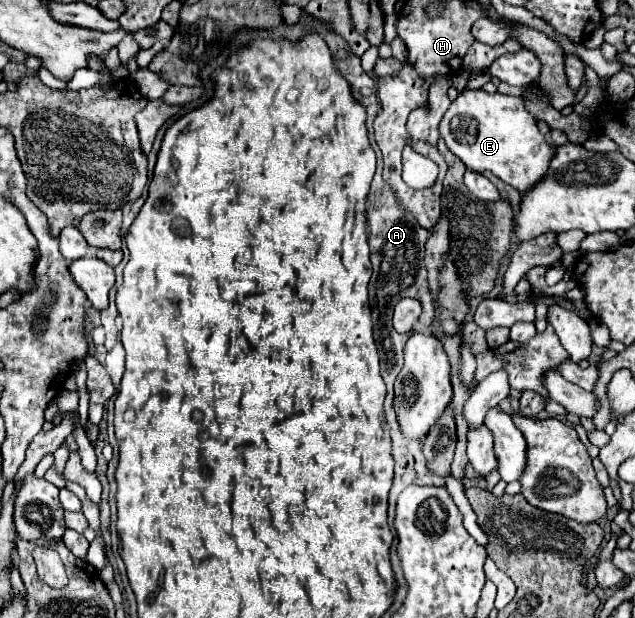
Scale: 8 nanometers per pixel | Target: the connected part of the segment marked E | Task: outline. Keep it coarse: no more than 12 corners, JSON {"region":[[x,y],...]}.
{"region":[[466,90],[440,136],[464,184],[500,200],[490,170],[524,194],[554,148],[522,96]]}

